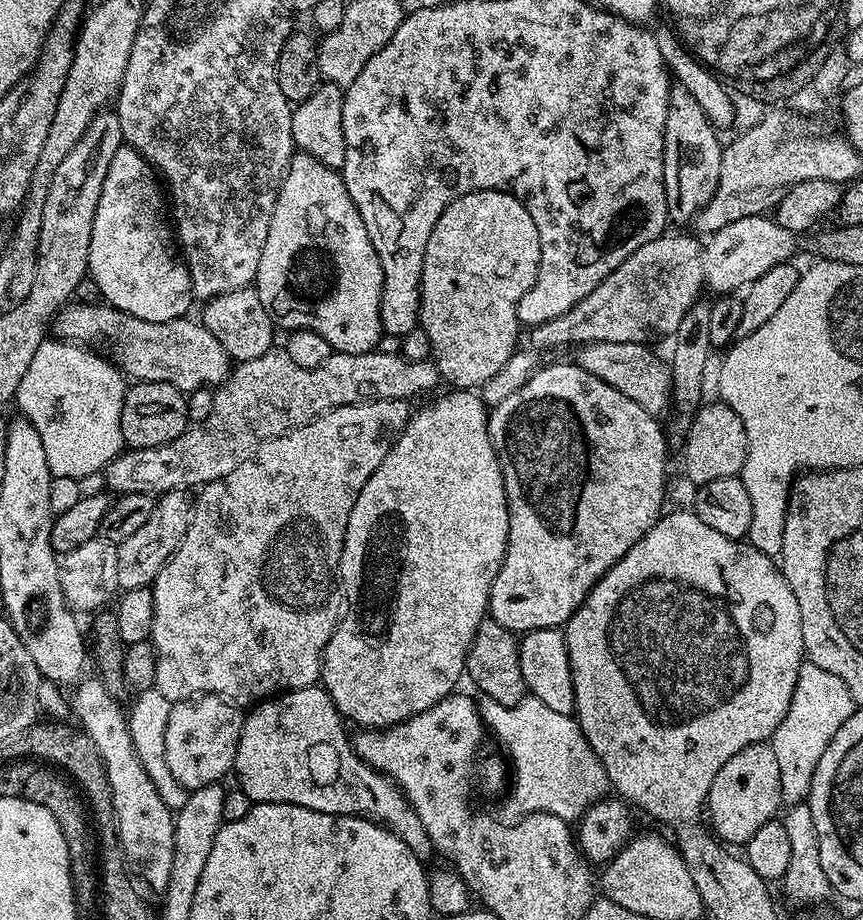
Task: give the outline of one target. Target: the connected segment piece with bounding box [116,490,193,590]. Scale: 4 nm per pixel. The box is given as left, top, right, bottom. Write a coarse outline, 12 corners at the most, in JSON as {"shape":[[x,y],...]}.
{"shape":[[165,492],[116,549],[120,588],[146,588],[186,538],[193,501]]}

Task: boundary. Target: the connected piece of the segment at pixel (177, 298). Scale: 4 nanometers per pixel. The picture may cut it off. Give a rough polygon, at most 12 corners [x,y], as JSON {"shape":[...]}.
{"shape":[[114,154],[88,276],[142,322],[187,317],[190,274],[161,181]]}

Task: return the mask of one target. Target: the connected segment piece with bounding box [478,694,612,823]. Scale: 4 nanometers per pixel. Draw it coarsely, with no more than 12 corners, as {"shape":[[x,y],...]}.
{"shape":[[484,698],[506,753],[508,810],[576,822],[609,795],[575,717]]}

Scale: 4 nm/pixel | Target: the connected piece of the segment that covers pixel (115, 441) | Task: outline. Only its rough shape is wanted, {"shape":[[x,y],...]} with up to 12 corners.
{"shape":[[45,338],[14,397],[53,476],[125,447],[126,377]]}

